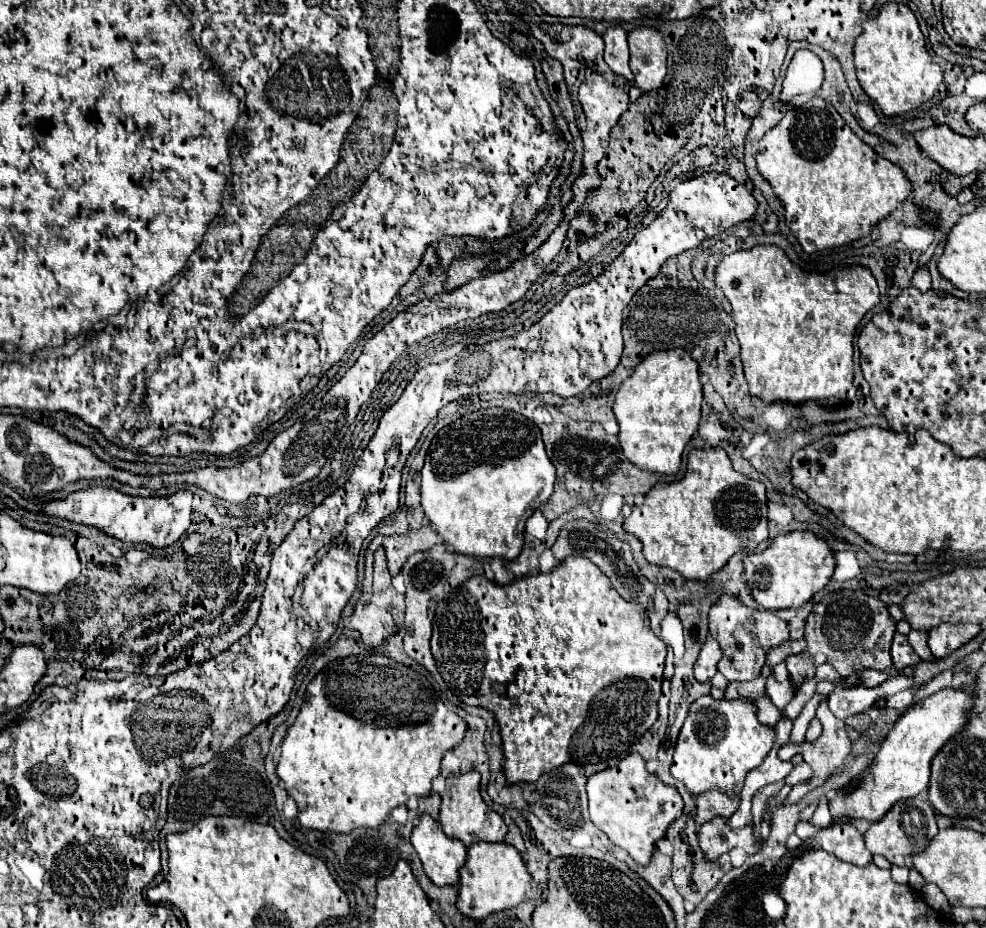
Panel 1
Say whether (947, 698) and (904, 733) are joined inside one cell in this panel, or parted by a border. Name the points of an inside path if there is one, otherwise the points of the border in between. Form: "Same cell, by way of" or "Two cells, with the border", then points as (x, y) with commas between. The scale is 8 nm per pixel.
Same cell, by way of (904, 727)

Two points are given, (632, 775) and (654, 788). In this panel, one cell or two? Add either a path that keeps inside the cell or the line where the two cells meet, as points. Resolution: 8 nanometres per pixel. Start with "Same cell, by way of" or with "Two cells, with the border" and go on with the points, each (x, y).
Same cell, by way of (644, 783)

